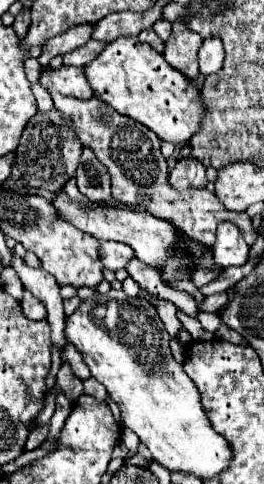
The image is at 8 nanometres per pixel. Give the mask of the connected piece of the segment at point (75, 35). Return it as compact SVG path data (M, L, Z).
M74 25L72 29L66 29L64 33L58 33L56 37L50 37L44 45L42 45L42 53L38 57L38 63L42 67L48 67L50 59L56 55L64 55L80 45L84 45L84 41L90 39L92 33L92 25Z

